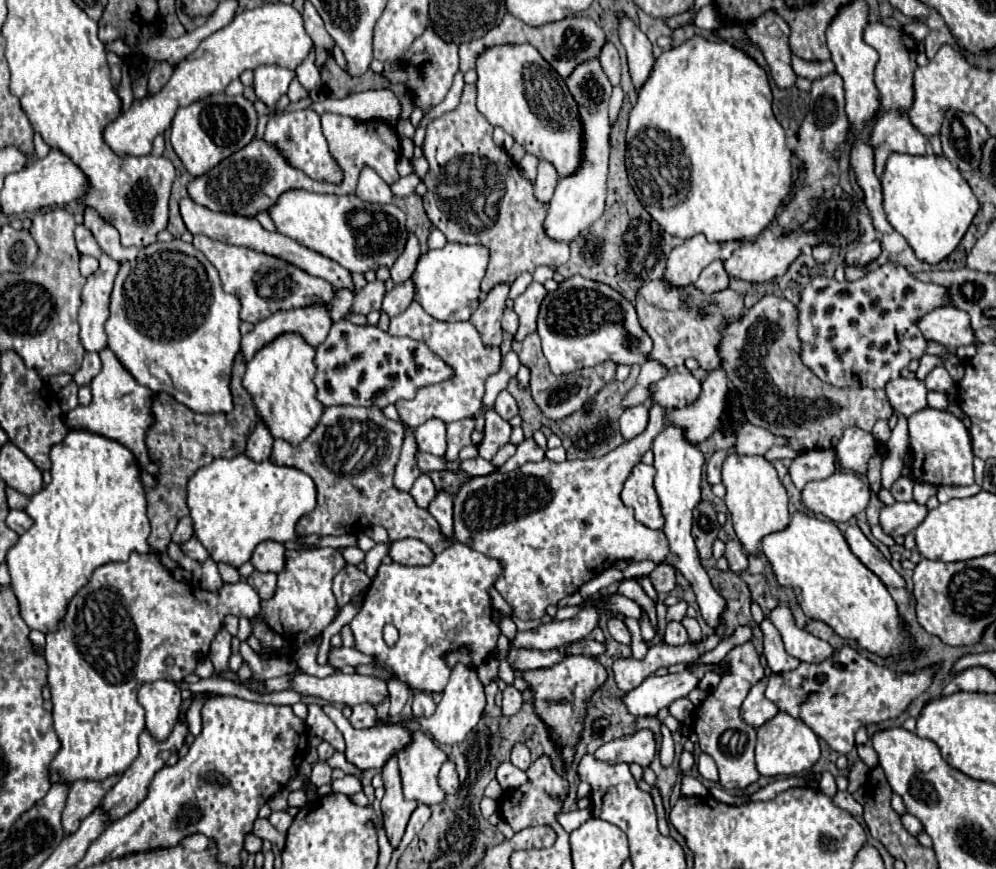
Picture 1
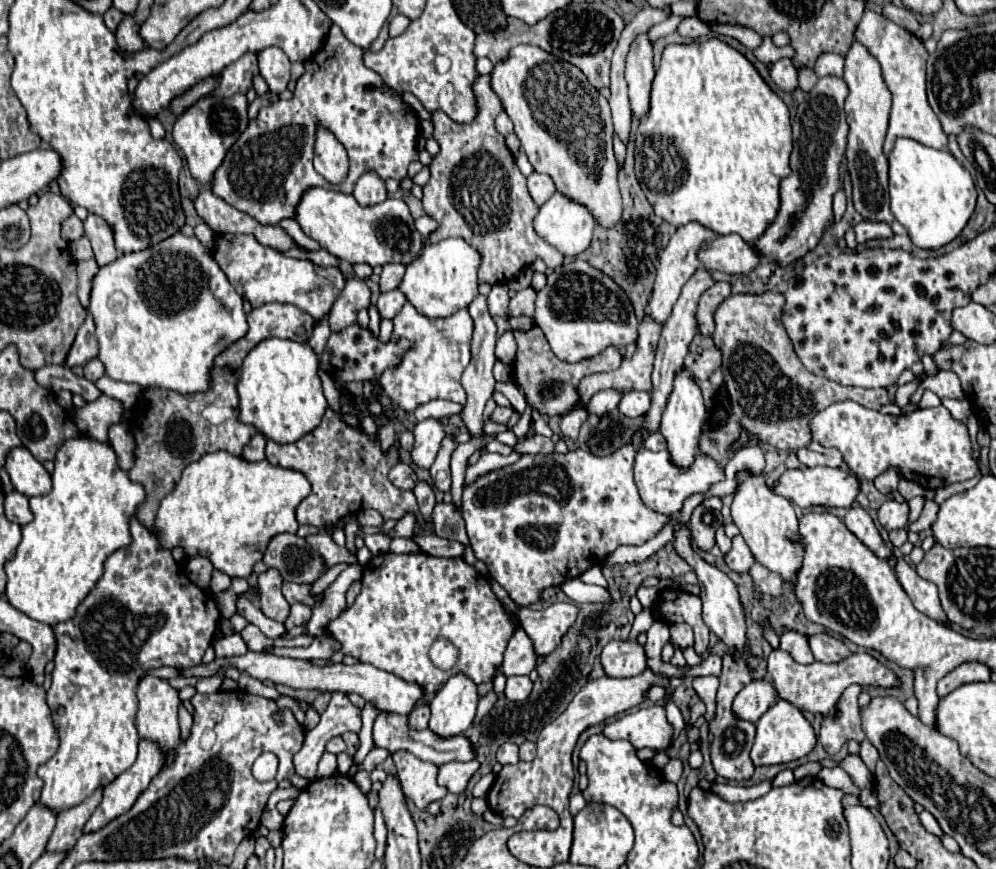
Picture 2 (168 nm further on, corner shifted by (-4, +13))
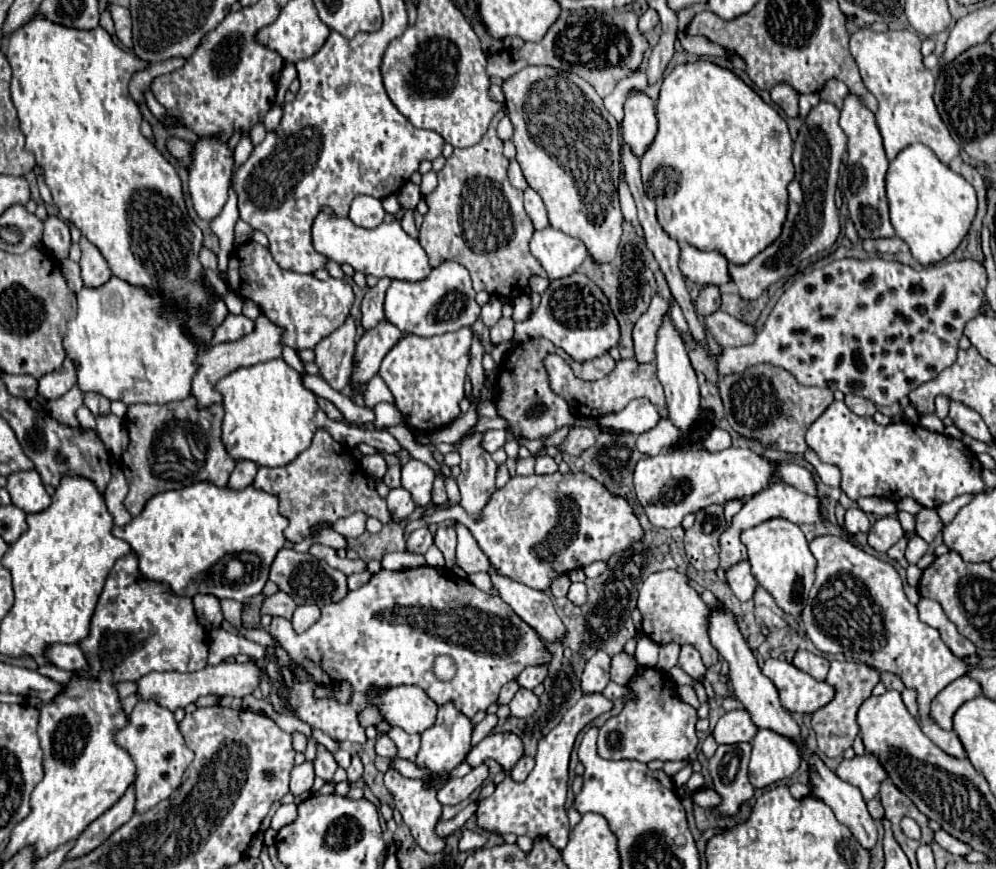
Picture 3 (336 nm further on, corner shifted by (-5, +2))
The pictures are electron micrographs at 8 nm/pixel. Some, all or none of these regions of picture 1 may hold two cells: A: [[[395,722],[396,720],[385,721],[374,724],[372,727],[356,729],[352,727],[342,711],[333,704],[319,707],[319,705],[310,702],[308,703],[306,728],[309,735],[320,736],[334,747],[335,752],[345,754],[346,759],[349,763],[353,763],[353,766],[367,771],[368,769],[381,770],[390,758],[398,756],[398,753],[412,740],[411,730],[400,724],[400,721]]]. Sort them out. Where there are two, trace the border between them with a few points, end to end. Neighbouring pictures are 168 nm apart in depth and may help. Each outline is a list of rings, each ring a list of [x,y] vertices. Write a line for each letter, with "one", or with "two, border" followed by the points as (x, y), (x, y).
A: two, border (321, 707), (343, 737), (345, 753)

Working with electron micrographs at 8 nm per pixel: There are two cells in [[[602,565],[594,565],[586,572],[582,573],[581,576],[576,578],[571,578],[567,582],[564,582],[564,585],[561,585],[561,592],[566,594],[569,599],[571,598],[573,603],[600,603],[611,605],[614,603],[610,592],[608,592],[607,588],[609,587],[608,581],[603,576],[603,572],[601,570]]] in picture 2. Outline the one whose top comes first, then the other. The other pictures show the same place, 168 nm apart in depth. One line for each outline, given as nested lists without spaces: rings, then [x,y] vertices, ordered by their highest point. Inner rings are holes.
[[[602,565],[592,566],[592,568],[589,568],[589,570],[586,570],[586,572],[579,576],[580,580],[586,584],[593,584],[607,589],[609,584],[608,581],[606,581],[606,578],[603,576],[601,567]]]
[[[579,577],[571,578],[561,585],[561,592],[566,594],[573,603],[600,603],[611,605],[614,603],[610,592],[606,588],[593,584],[586,584]]]

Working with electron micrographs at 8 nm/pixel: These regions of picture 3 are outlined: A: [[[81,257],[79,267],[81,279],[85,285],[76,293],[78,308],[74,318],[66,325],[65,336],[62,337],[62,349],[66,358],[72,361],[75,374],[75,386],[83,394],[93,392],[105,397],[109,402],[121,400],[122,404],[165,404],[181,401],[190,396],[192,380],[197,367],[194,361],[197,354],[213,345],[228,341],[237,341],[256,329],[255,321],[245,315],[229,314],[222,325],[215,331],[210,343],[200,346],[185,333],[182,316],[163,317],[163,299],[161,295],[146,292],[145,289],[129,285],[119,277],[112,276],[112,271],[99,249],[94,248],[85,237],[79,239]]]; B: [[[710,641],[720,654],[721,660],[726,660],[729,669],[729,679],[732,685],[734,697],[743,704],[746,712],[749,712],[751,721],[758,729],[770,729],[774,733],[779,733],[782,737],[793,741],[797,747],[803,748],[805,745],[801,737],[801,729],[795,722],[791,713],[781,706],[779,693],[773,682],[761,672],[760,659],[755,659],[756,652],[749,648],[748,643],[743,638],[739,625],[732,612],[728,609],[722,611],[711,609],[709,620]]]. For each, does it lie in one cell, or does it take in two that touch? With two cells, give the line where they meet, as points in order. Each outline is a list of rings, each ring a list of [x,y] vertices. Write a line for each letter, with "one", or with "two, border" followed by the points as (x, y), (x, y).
A: two, border (111, 275), (99, 286), (84, 287)
B: one

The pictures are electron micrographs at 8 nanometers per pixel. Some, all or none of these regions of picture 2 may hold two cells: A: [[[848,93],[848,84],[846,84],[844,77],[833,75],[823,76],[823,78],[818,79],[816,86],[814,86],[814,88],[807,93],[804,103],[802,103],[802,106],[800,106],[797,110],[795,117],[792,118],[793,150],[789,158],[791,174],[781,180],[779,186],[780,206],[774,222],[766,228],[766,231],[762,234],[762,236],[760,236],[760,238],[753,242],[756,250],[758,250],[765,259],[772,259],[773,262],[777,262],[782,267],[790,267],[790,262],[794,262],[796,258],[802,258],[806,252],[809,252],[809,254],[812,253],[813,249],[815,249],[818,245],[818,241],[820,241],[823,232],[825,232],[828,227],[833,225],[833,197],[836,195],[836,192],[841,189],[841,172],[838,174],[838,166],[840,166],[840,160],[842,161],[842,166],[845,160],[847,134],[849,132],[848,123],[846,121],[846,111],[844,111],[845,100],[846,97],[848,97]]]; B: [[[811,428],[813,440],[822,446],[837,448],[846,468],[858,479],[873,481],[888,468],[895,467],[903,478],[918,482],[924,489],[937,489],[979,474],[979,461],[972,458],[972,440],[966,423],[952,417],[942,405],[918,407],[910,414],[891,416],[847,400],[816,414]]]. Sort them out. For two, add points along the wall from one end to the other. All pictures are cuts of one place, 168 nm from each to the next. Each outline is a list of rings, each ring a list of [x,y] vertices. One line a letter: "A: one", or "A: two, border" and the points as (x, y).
A: one
B: one

